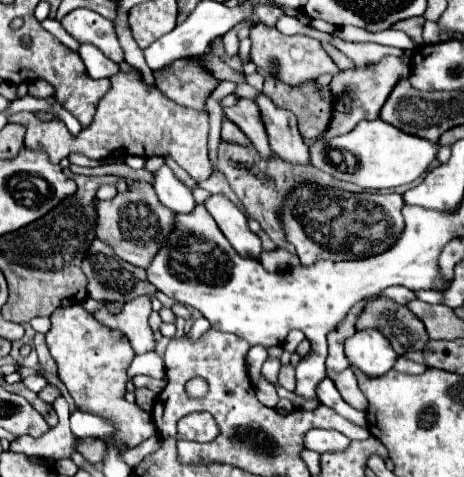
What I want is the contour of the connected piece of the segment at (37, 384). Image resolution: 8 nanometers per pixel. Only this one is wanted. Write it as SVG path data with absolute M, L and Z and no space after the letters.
M30 375L30 377L24 379L24 385L26 385L28 389L32 389L34 393L40 393L40 391L48 385L48 381L46 381L42 375Z

